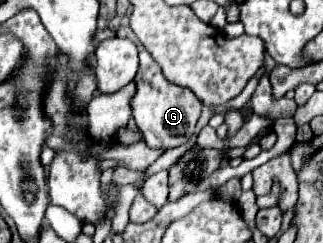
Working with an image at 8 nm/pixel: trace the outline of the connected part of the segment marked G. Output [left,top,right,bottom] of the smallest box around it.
[130,50,202,150]

